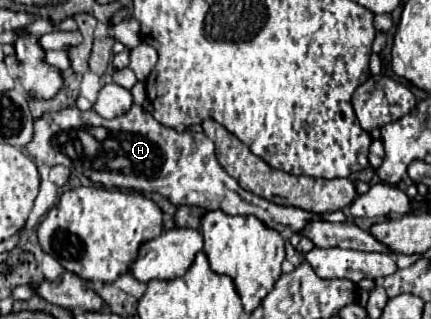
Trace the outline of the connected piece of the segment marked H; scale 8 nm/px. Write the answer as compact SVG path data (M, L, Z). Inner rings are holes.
M132 105L126 115L116 119L102 119L94 111L80 111L68 107L58 113L48 113L34 121L34 139L26 145L28 151L46 165L64 163L68 169L76 169L90 181L104 187L132 189L138 193L160 193L174 205L196 205L202 209L222 209L230 215L256 215L268 227L284 231L286 227L300 233L310 219L346 221L342 211L314 215L296 207L284 207L260 199L258 195L244 191L234 177L230 177L218 163L214 143L204 133L184 131L178 133L160 125L140 105Z

